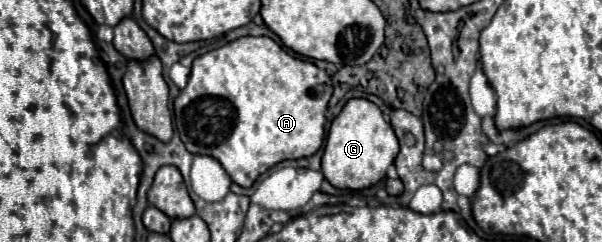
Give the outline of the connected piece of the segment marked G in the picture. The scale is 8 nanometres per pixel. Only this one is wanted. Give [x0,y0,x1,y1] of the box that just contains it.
[322,98,398,190]

